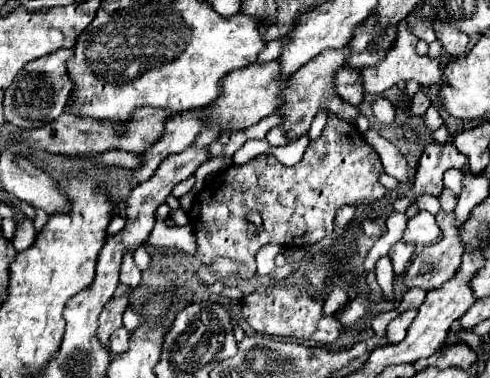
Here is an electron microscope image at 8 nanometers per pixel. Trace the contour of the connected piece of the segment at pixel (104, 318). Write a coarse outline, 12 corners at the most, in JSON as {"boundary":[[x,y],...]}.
{"boundary":[[131,288],[113,298],[99,316],[97,338],[107,346],[121,328]]}

